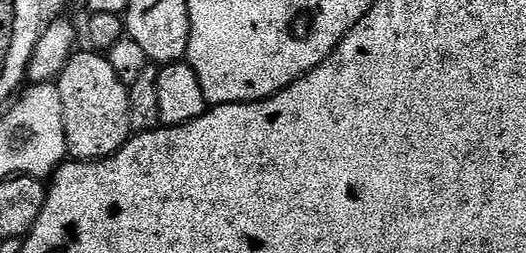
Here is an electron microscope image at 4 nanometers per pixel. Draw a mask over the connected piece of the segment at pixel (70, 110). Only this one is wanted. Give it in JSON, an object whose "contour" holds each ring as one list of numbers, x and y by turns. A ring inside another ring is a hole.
{"contour":[[94,51,72,53,69,63,59,73,57,84,67,152,72,158,98,161,100,157,111,157,132,136,128,86,117,79,117,71,113,71,104,54]]}

